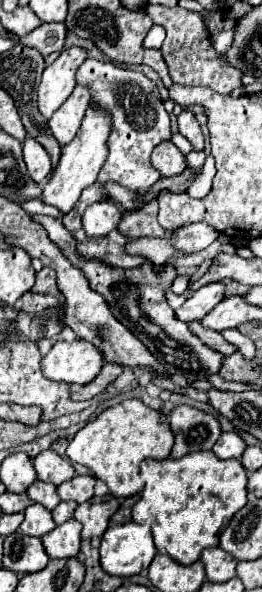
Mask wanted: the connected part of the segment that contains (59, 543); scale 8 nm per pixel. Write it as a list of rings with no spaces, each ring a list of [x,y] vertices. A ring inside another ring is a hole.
[[[71,518],[41,538],[49,558],[75,558],[79,554],[81,524]]]

